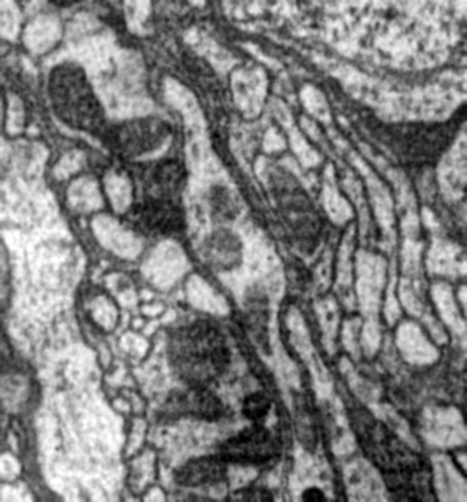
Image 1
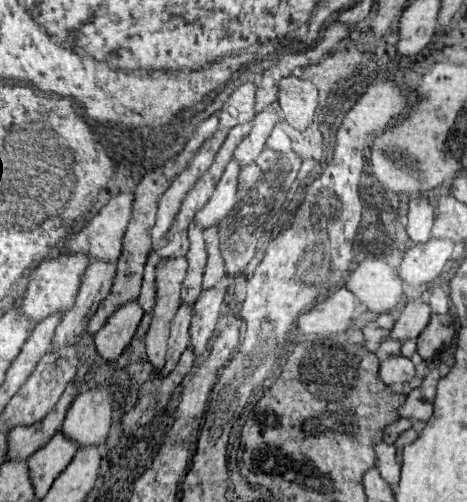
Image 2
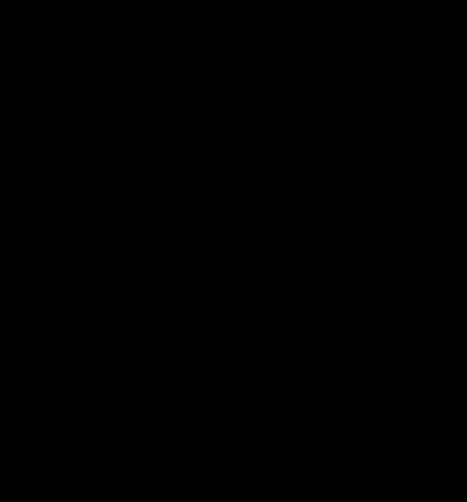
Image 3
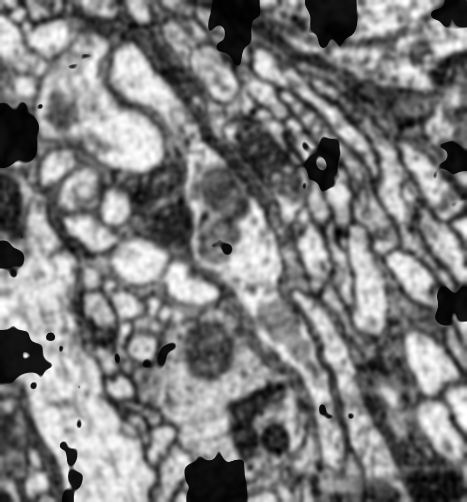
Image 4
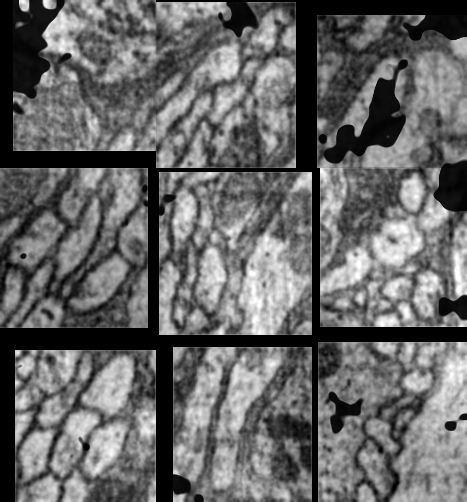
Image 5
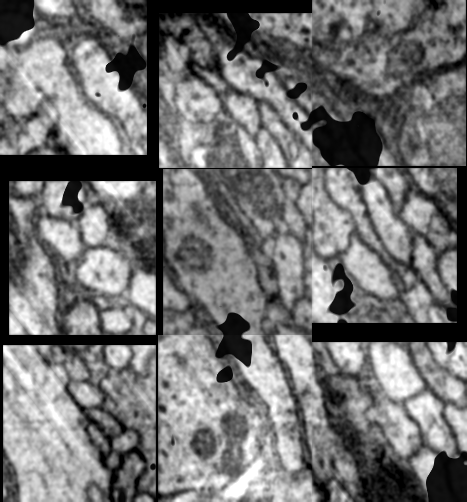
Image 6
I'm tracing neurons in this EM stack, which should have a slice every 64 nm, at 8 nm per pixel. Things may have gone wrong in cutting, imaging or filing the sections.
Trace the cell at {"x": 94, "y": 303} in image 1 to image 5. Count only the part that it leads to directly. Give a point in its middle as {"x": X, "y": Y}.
{"x": 428, "y": 296}

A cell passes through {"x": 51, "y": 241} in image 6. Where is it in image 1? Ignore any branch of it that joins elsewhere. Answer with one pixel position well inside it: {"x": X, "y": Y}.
{"x": 118, "y": 237}

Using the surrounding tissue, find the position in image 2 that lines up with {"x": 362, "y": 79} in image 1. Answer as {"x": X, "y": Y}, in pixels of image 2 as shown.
{"x": 191, "y": 85}

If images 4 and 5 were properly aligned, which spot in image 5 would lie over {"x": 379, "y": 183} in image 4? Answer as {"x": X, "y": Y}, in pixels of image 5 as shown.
{"x": 133, "y": 193}

